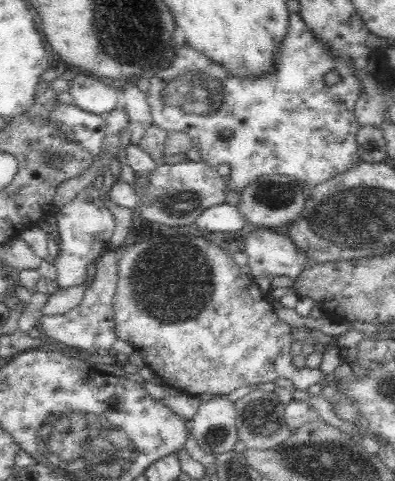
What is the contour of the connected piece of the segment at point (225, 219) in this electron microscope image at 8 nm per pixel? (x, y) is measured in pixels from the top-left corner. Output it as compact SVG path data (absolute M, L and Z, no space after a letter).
M228 203L210 206L195 221L199 230L208 232L240 232L245 227L246 218L238 211L238 207Z

